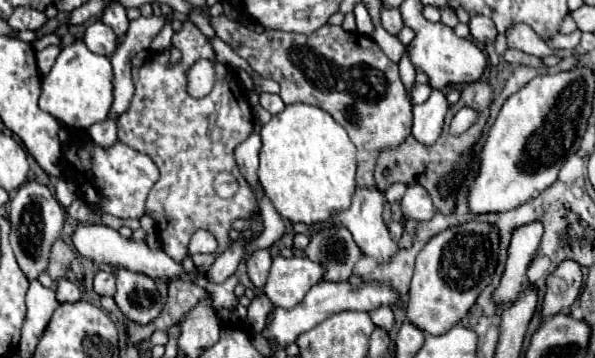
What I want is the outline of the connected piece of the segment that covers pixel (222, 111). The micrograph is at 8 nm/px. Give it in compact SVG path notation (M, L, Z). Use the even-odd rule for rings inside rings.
M183 22L181 30L173 34L173 48L181 50L181 60L177 64L169 64L171 60L171 50L163 50L155 56L151 56L149 60L145 60L143 66L133 68L133 84L135 84L135 96L131 100L131 106L127 110L127 114L123 114L123 118L117 120L117 138L119 142L127 144L129 148L147 154L159 168L161 176L155 182L155 186L151 188L149 196L147 196L147 214L157 222L157 234L159 240L163 242L163 250L177 262L181 262L187 254L187 246L191 236L197 230L209 230L215 240L217 240L217 250L213 254L193 254L193 262L197 266L199 272L207 272L207 268L211 266L211 262L215 262L215 258L231 244L227 232L231 230L231 222L235 218L249 218L253 212L257 212L257 202L255 202L255 194L251 192L251 188L247 184L241 184L237 194L229 200L219 198L213 190L213 178L217 172L231 172L233 176L237 176L241 180L237 162L235 162L235 148L253 132L253 112L249 106L249 100L243 92L243 86L239 84L237 76L233 74L233 70L225 64L221 64L213 52L213 46L209 44L209 40L199 32L199 28L193 22ZM199 60L209 60L215 66L215 86L213 90L203 96L203 98L193 98L191 94L187 94L187 72L193 64L197 64Z

